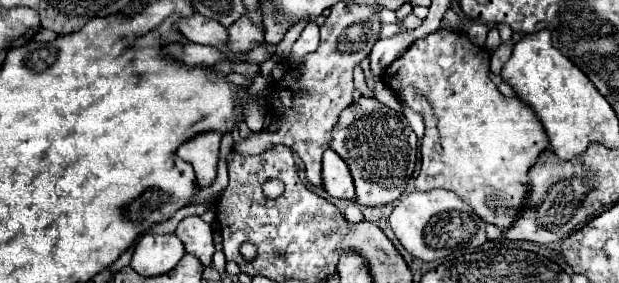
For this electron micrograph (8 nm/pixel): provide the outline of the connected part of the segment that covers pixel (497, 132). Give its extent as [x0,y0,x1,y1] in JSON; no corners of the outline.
[384,30,548,229]

